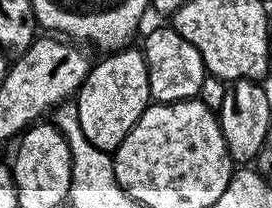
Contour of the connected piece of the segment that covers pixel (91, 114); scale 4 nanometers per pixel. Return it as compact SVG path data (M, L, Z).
M124 48L108 53L99 63L96 61L74 99L77 112L81 116L81 132L85 132L89 144L108 152L114 152L121 140L129 136L133 124L141 120L152 101L145 56L142 49L131 49Z

